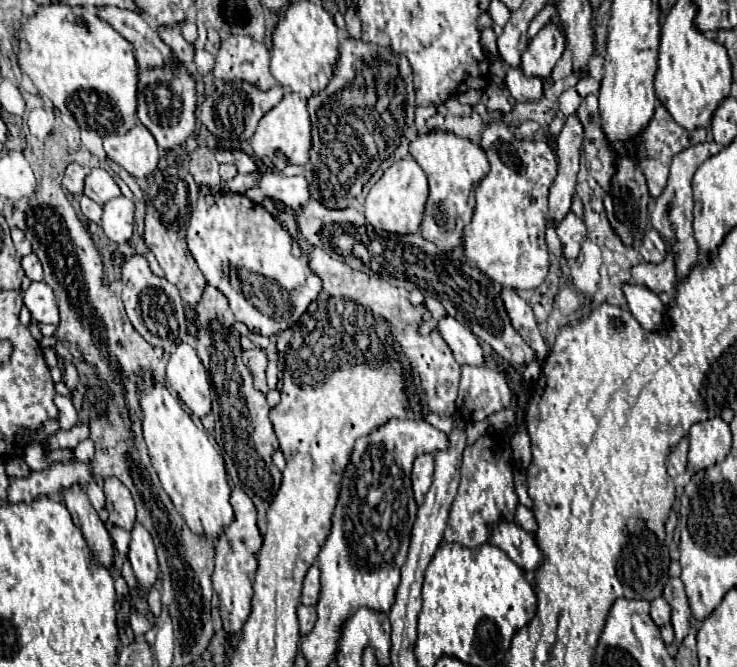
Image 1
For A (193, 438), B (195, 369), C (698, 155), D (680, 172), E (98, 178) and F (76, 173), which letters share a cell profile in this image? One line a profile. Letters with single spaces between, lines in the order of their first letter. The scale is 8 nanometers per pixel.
A
B
C D
E
F

